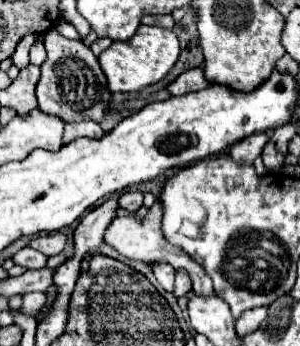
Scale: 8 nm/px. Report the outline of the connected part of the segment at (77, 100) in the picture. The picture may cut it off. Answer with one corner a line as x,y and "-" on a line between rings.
55,27
43,33
43,43
47,49
47,59
41,65
41,77
37,83
37,99
39,107
47,113
59,115
63,121
101,121
111,99
111,91
107,91
105,75
99,67
97,57
89,47
81,41
65,39

